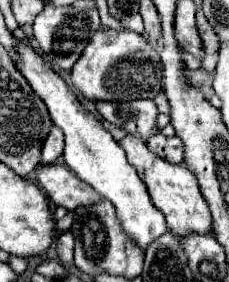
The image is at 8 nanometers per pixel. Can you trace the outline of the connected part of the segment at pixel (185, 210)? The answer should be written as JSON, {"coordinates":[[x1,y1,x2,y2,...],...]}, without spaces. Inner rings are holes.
{"coordinates":[[128,134,126,138,122,138,118,142,124,152,128,162,136,168,140,180,146,184,146,188,150,190,150,198,152,204,164,214,166,218,166,226,172,234,176,236,188,236,188,234,210,234,212,228,212,216,210,216,210,208,198,188,198,180,196,176,184,168,184,164,170,164,164,162,162,158,158,158,152,150,148,150,146,142,140,136,132,136]]}

